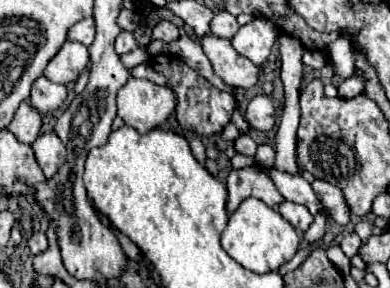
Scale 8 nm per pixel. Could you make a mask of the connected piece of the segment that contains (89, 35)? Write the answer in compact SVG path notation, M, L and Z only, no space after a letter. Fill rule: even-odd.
M83 18L77 24L73 24L69 28L67 38L71 42L81 42L85 46L91 46L91 42L95 40L95 22L93 22L93 18Z

